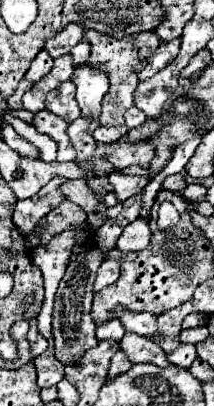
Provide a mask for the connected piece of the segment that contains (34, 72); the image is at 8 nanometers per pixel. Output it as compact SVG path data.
M39 51L39 55L31 61L29 71L25 73L25 79L31 81L31 83L37 83L43 75L47 75L51 71L51 67L53 67L53 59L49 57L49 53L47 51Z

